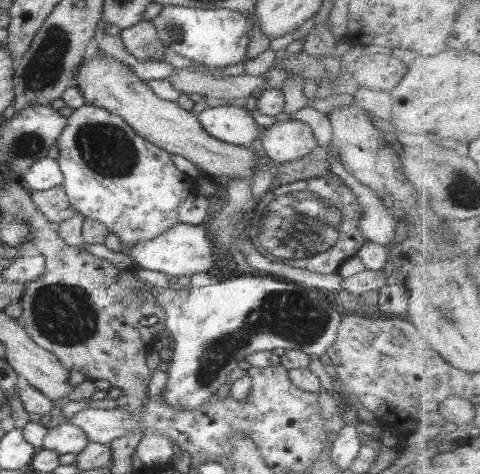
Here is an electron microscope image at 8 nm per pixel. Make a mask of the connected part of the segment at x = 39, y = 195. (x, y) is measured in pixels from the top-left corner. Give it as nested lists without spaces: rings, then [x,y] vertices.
[[[55,187],[46,191],[31,190],[30,197],[36,208],[54,226],[70,220],[77,214],[76,210],[70,207],[70,201],[63,187]]]

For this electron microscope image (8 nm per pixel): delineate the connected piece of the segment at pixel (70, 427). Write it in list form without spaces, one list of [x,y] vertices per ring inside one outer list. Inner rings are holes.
[[[62,423],[50,429],[43,440],[43,448],[58,454],[80,454],[89,443],[86,433],[75,424]]]

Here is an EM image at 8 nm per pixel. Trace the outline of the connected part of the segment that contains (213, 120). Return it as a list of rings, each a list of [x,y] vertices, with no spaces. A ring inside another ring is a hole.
[[[237,103],[205,108],[197,117],[210,136],[233,145],[250,147],[261,136],[261,126]]]

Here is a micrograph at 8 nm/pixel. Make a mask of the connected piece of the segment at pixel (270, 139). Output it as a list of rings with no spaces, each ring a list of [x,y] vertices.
[[[280,118],[262,134],[260,141],[268,158],[277,163],[306,159],[318,141],[313,128],[298,119]]]

